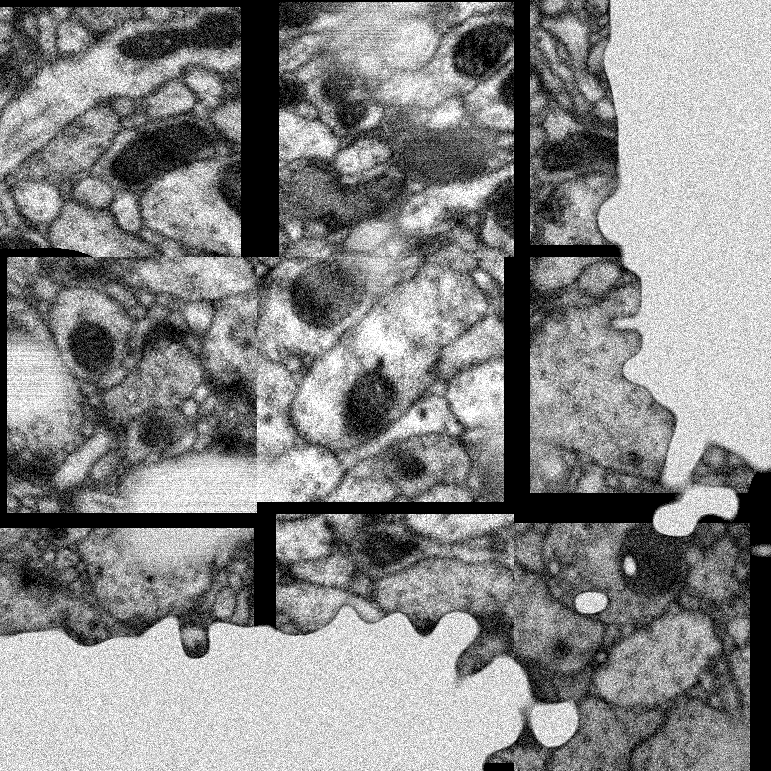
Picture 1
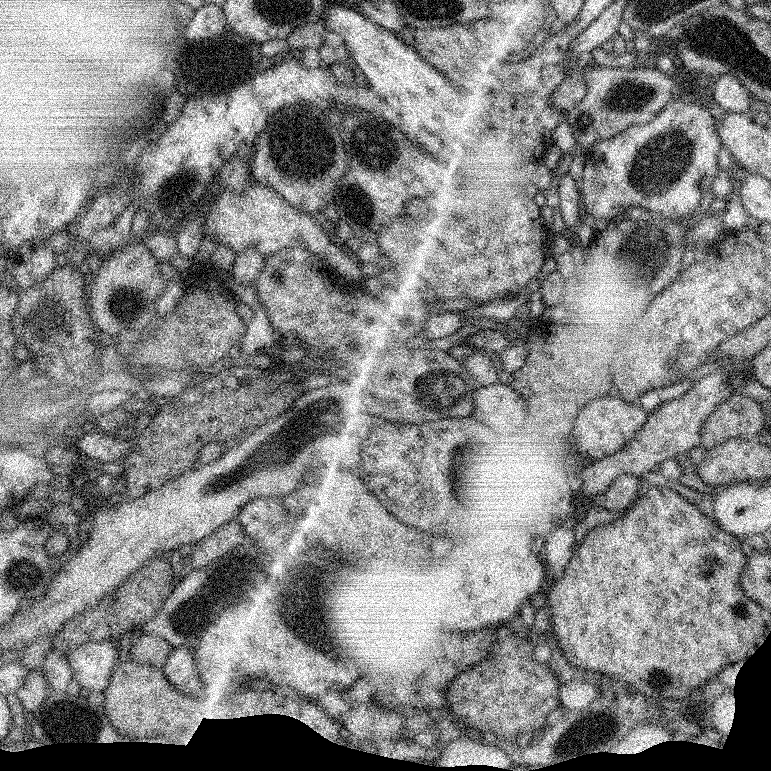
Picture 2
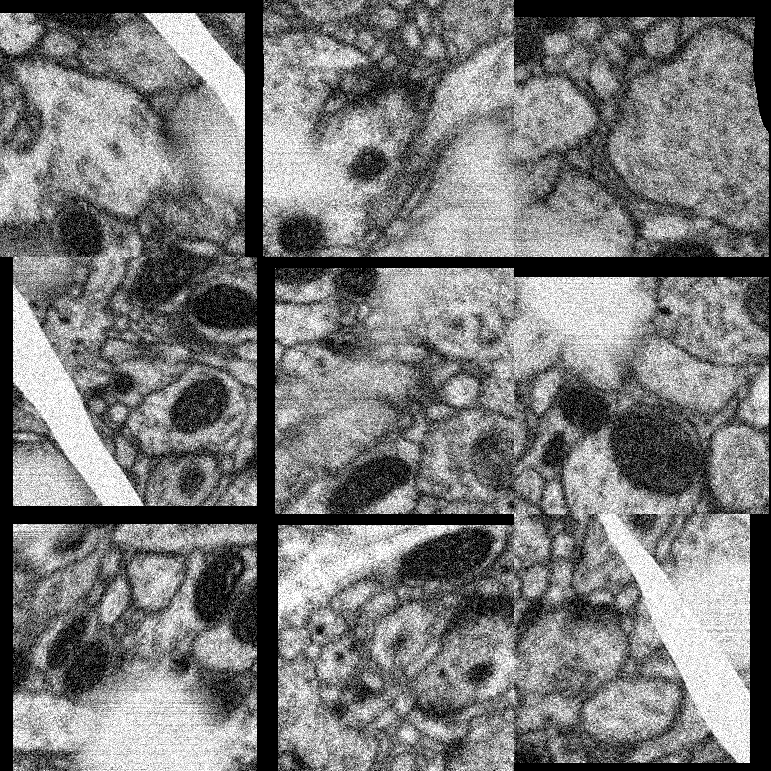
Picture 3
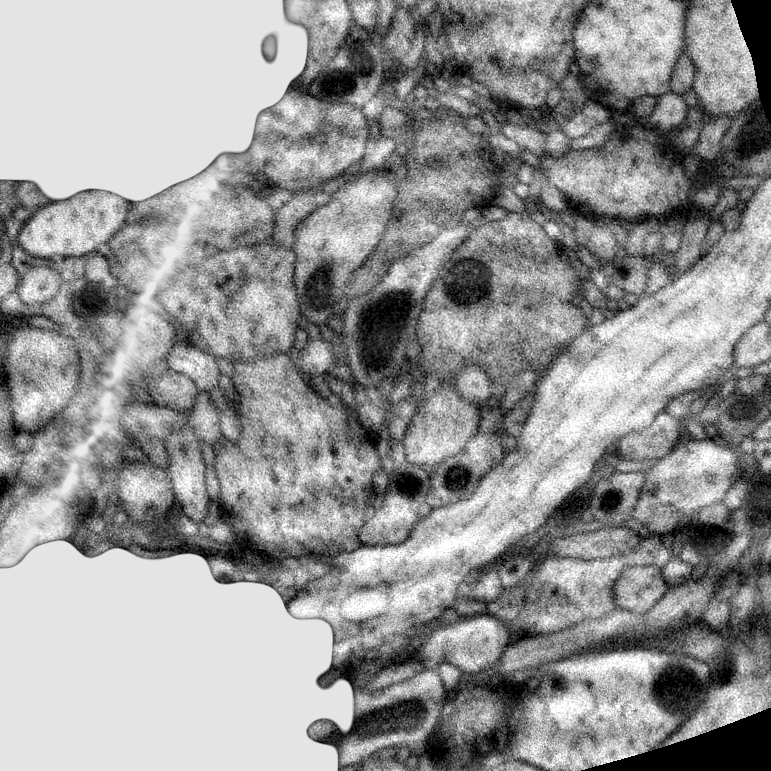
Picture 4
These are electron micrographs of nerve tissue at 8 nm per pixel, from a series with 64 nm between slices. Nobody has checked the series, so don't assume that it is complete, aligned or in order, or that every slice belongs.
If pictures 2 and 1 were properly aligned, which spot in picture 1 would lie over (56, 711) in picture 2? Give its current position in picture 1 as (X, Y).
(9, 244)

